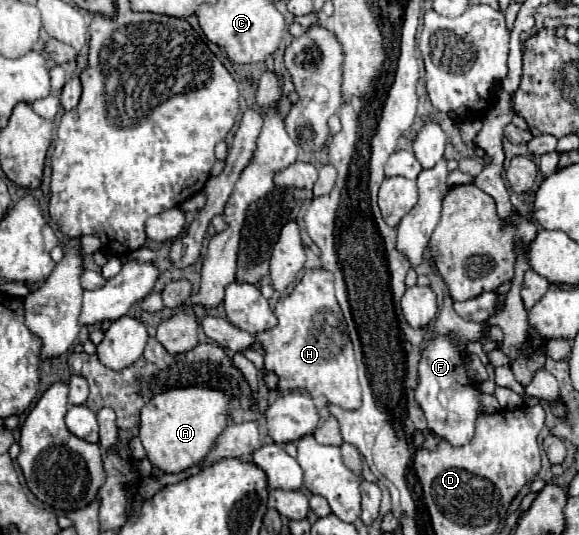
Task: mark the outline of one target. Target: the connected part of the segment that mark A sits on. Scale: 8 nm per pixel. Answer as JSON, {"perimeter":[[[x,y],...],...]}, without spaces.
{"perimeter":[[[198,386],[174,388],[154,396],[140,410],[140,440],[152,466],[166,474],[178,474],[198,464],[212,448],[220,432],[228,424],[226,408],[230,398],[220,390],[206,390]]]}

